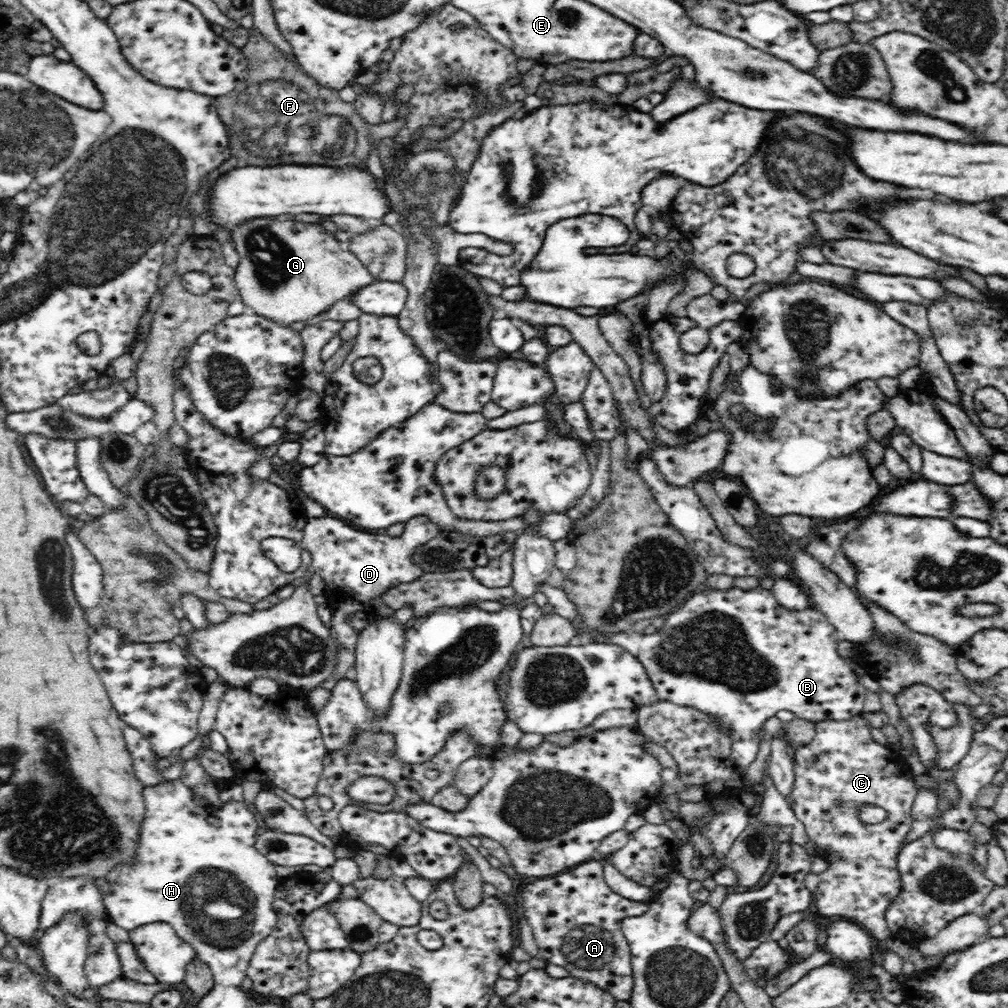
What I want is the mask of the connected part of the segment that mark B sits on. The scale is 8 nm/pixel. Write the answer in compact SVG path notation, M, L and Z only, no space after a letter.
M542 583L539 591L548 596L548 602L555 608L554 612L570 620L594 641L620 646L642 663L659 699L678 706L692 707L708 715L716 729L730 739L731 760L741 770L747 770L756 760L764 723L780 711L793 712L796 717L813 723L850 720L862 713L866 689L852 671L856 662L838 655L839 636L836 629L812 604L804 610L788 610L781 606L770 589L762 586L752 590L742 590L736 586L728 590L714 590L704 585L687 598L676 612L668 613L663 627L653 634L632 630L599 632L583 628L577 606L561 587L554 588L548 583Z

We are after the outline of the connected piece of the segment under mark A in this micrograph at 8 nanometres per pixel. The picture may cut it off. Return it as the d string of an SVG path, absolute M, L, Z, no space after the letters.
M597 858L568 872L565 870L554 878L538 879L523 887L522 906L541 956L550 964L564 966L570 977L593 983L618 1001L630 1002L634 973L631 949L623 935L621 921L630 916L644 915L649 904L616 895L604 879L604 863Z

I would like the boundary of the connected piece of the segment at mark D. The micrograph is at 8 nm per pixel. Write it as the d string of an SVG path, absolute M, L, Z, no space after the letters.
M329 516L312 517L304 527L303 549L311 552L311 569L325 582L324 594L333 612L331 635L342 645L333 678L342 679L346 670L354 666L358 632L348 623L350 616L370 615L370 598L380 598L386 588L398 582L412 582L424 574L424 567L413 560L414 551L438 536L438 527L426 516L411 518L405 522L405 529L399 538L389 535L360 532L343 520Z

